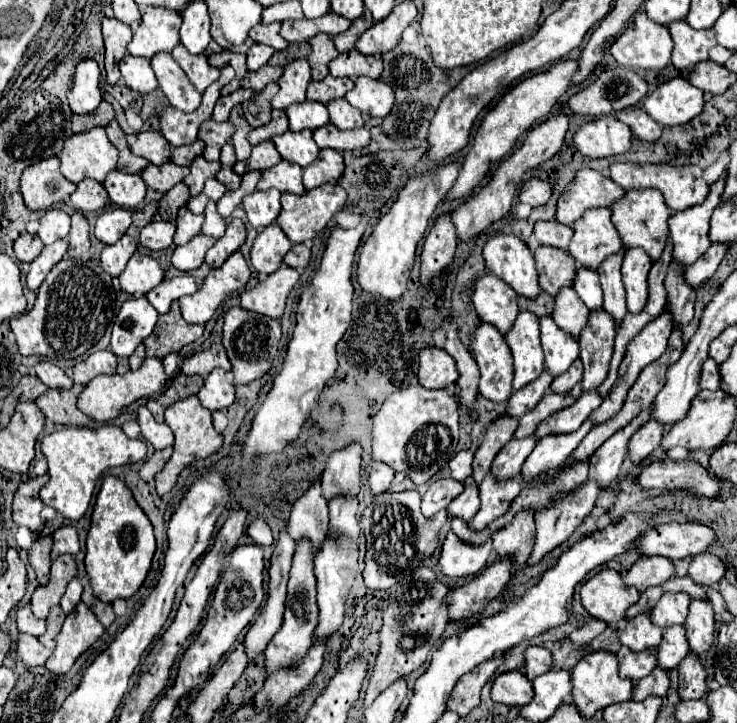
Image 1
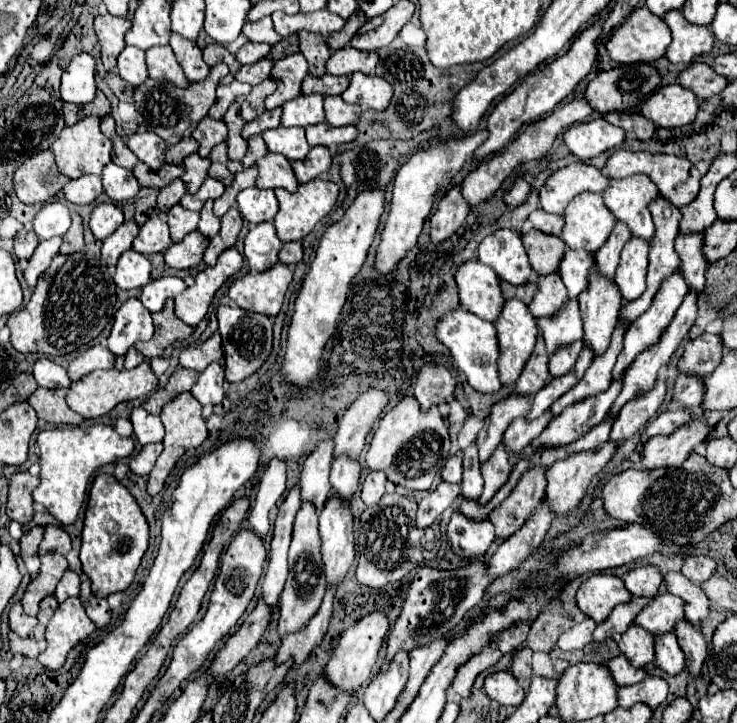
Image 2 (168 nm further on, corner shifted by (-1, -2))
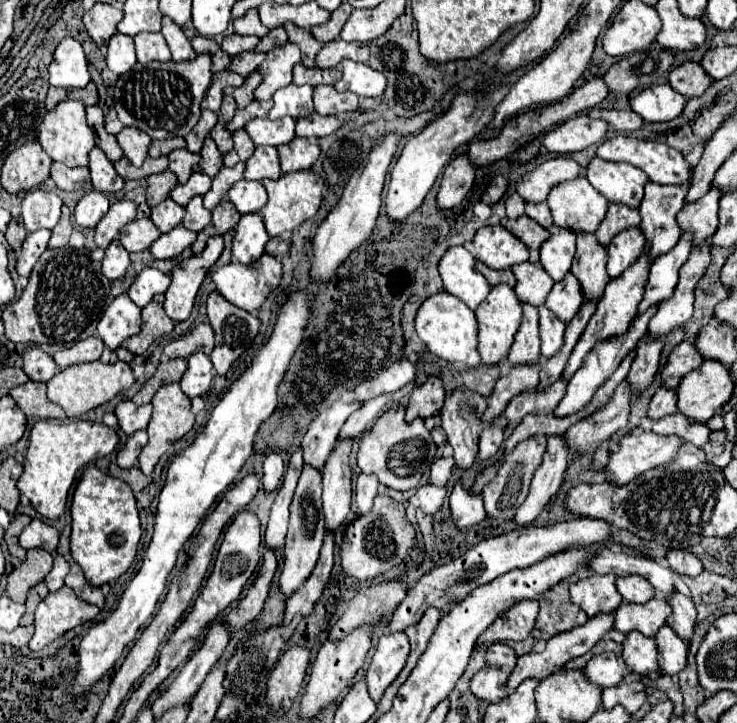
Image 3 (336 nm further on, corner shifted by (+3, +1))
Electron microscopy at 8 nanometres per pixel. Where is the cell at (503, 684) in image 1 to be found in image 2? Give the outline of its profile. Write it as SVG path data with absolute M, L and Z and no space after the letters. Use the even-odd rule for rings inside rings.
M493 672L485 678L483 692L491 698L497 700L501 706L519 706L525 698L523 688L517 684L517 680L507 672Z

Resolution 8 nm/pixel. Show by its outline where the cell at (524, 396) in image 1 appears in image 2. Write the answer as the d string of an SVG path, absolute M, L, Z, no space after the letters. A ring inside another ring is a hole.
M539 332L535 350L531 352L521 376L515 382L515 392L517 394L531 394L531 396L537 394L545 386L545 382L549 382L549 378L551 378L551 374L547 370L547 362L549 362L549 352L547 352L545 342Z

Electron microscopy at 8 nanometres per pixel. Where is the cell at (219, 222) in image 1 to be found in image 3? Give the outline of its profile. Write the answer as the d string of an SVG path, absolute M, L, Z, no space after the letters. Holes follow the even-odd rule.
M195 195L189 205L185 207L185 217L183 217L183 227L191 229L191 231L203 231L207 225L209 225L209 219L211 219L211 211L207 211L203 207L203 197L201 195Z

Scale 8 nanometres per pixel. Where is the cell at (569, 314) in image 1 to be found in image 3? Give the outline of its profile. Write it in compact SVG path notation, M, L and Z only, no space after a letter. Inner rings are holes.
M521 263L513 267L513 273L517 277L515 293L521 303L529 303L533 307L539 307L545 303L545 297L549 295L551 287L555 285L553 279L549 279L549 273L541 267L541 263Z

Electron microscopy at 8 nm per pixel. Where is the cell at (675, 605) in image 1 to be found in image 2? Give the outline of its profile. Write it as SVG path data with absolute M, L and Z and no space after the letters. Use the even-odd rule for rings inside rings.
M659 594L637 614L635 624L655 636L661 636L671 632L681 618L683 618L681 598L671 594Z

